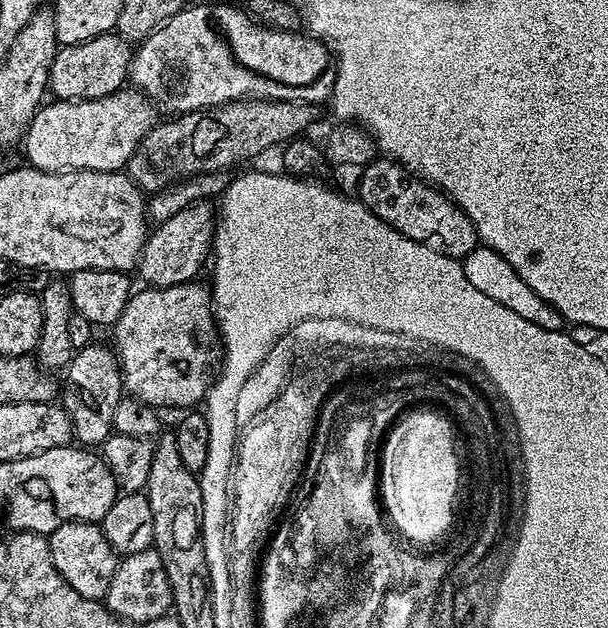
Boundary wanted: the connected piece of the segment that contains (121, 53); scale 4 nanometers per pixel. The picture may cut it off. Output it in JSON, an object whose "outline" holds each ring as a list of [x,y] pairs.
{"outline":[[[116,32],[104,33],[83,43],[60,46],[49,68],[48,92],[59,101],[90,101],[109,97],[129,81],[134,50]]]}

